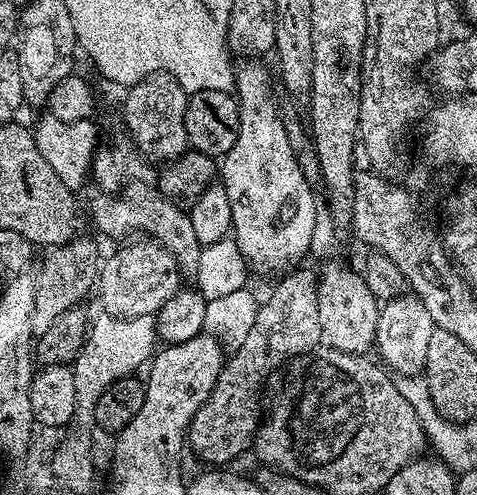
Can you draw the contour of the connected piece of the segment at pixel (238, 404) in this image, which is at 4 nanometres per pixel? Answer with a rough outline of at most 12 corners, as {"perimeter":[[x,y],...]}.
{"perimeter":[[286,272],[228,354],[187,445],[228,466],[257,392],[322,344],[314,278]]}

